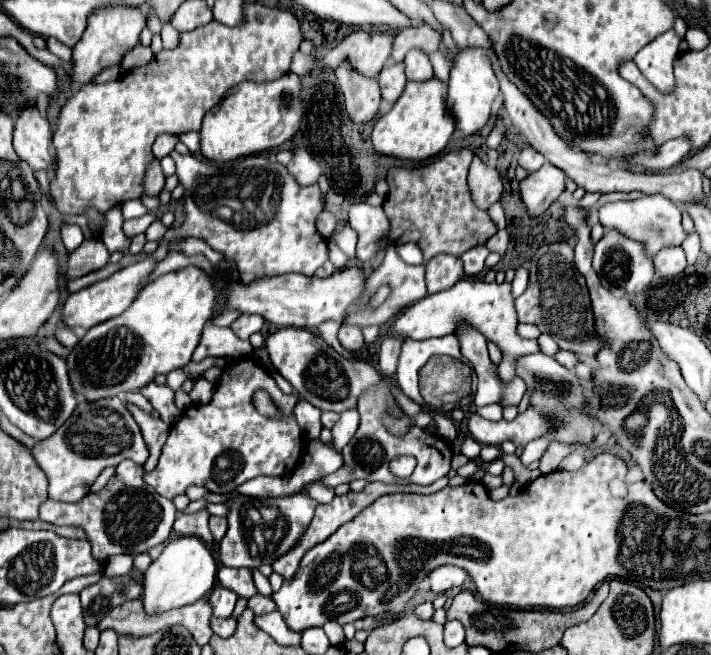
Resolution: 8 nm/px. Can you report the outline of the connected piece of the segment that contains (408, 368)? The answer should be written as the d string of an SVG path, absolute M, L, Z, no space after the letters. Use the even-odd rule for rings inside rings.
M455 334L441 338L427 338L427 340L407 340L401 346L395 380L401 392L419 406L423 406L423 398L419 396L419 368L423 368L423 364L427 364L427 360L435 356L435 352L447 352L449 356L463 360L459 340Z

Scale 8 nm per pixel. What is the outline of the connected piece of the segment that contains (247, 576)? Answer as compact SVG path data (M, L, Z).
M223 566L217 572L217 580L219 580L221 586L233 590L241 598L251 598L253 594L257 594L257 588L255 588L253 578L251 578L251 570L247 570L247 568Z

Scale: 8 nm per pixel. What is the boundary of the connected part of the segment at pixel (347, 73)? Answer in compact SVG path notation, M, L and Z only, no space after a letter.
M347 64L339 66L335 70L335 76L341 84L343 96L345 96L345 108L351 116L351 120L355 124L365 124L371 122L379 110L379 102L381 102L381 92L379 92L379 84L373 78L365 78L357 72L353 72L351 68L347 68Z

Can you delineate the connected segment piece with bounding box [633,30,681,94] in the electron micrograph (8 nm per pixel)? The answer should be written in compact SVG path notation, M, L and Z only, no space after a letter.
M667 30L659 34L655 40L651 40L635 58L633 62L643 72L643 76L663 94L673 92L675 88L675 76L673 76L673 62L679 54L681 36L677 36L673 30Z

